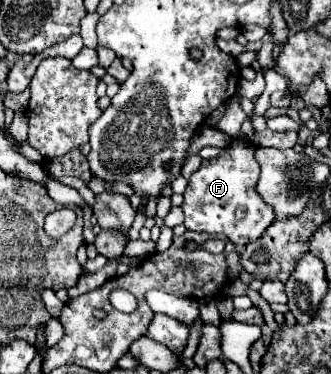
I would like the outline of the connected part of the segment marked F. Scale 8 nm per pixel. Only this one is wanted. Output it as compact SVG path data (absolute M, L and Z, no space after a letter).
M233 141L229 151L217 159L205 161L205 169L199 169L191 175L189 185L183 193L185 201L181 205L185 213L185 227L189 231L203 233L223 233L231 243L247 245L255 241L275 219L275 213L269 205L261 201L255 191L259 177L259 165L255 161L255 145L247 141Z

